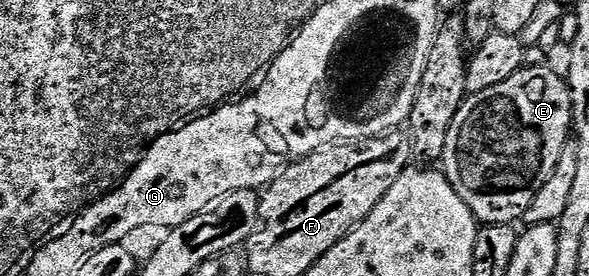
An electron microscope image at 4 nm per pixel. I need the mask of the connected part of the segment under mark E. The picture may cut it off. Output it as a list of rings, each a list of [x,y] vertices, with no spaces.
[[[526,65],[516,71],[507,81],[499,81],[483,93],[466,94],[455,121],[451,121],[447,133],[447,145],[440,162],[447,181],[463,197],[467,209],[471,209],[478,224],[490,223],[516,224],[527,213],[531,201],[547,185],[559,165],[559,157],[570,142],[573,131],[573,94],[568,82],[561,79],[549,67]]]

